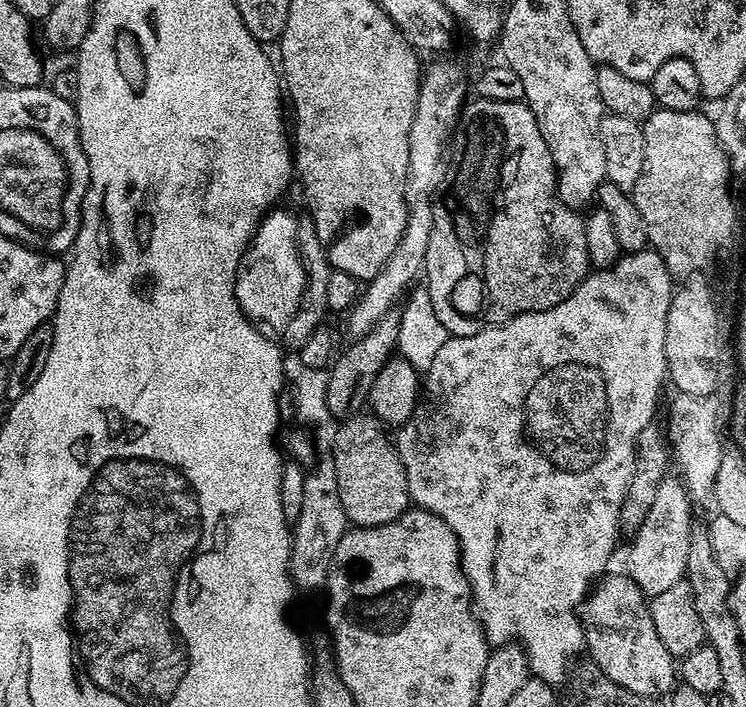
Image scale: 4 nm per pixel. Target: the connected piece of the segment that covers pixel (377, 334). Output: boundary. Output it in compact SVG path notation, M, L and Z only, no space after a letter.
M397 307L389 309L378 322L363 336L353 339L352 343L342 354L335 357L326 388L326 404L333 417L337 420L347 419L359 413L369 399L371 386L381 371L381 368L391 359L395 351L398 326L401 325L401 314Z

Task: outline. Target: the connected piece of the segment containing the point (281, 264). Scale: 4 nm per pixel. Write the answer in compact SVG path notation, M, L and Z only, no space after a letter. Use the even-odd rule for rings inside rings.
M271 209L261 217L236 268L235 298L251 322L283 331L298 310L305 290L306 274L299 260L296 242L297 220L293 213Z

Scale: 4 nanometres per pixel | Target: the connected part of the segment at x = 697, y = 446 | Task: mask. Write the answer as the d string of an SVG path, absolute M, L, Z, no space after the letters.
M676 392L673 395L672 405L668 408L668 426L666 425L666 439L670 445L670 456L674 461L674 468L684 475L684 484L675 484L672 478L665 479L658 486L658 494L651 503L650 510L645 514L639 528L635 529L632 545L628 548L628 568L626 575L644 591L645 597L651 598L662 594L662 590L668 590L678 581L685 579L686 554L690 554L690 534L694 527L692 521L692 500L688 497L688 488L694 495L700 496L703 492L713 491L718 466L722 462L726 451L726 445L720 441L720 435L726 432L726 420L720 417L720 404L715 395L699 396L698 394L686 394Z

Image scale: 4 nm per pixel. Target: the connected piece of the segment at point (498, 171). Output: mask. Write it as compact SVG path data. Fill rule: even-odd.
M479 98L473 101L473 104L472 101L465 103L456 122L450 141L450 155L444 170L444 183L432 201L434 230L430 230L430 246L426 250L426 262L422 273L423 279L428 279L426 287L430 294L430 302L434 302L434 314L438 314L438 322L446 326L449 337L478 334L484 328L493 324L504 324L513 320L515 316L553 308L569 296L590 271L584 221L573 209L565 206L556 193L556 167L546 146L546 138L542 138L542 130L538 130L538 122L532 111L523 102L490 102Z

